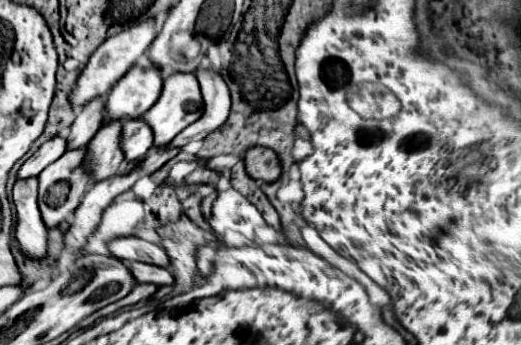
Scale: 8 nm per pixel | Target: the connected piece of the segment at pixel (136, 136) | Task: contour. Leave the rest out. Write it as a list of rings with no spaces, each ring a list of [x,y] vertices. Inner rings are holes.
[[[127,120],[121,132],[121,150],[125,160],[137,160],[153,148],[151,128],[143,124],[143,120]]]

